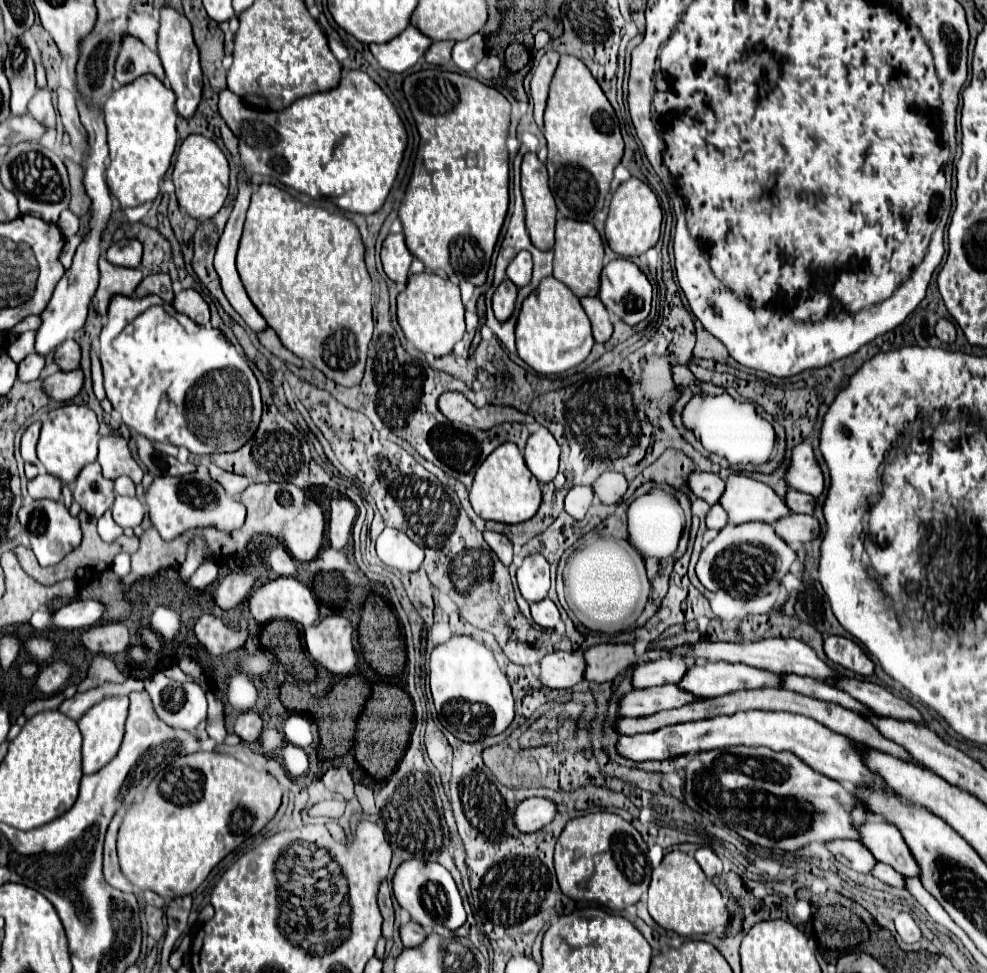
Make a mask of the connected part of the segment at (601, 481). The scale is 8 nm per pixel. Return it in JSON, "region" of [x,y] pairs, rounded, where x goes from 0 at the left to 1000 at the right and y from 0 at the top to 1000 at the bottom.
{"region":[[[614,484],[610,486],[604,494],[602,494],[602,507],[604,511],[614,517],[614,519],[620,519],[620,517],[626,517],[630,513],[630,509],[634,507],[636,503],[636,494],[632,488],[624,486],[624,484]]]}

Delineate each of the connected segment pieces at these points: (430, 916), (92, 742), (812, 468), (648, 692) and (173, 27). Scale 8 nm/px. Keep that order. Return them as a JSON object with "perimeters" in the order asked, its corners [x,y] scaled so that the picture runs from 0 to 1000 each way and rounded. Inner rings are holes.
{"perimeters":[[[[424,883],[409,885],[397,901],[397,914],[399,914],[399,922],[405,928],[405,932],[415,936],[417,945],[421,949],[426,949],[428,953],[450,951],[452,955],[460,957],[472,945],[472,936],[468,932],[468,924],[462,914],[462,908],[456,899],[456,895],[452,891],[448,891],[446,887],[424,885]],[[454,922],[458,922],[458,924],[454,924]]],[[[130,716],[122,718],[105,718],[97,727],[89,729],[85,737],[79,741],[79,747],[85,757],[83,766],[83,790],[85,794],[97,794],[97,790],[103,790],[107,784],[111,784],[118,774],[122,772],[124,760],[126,760],[126,745],[130,739]]],[[[811,455],[802,461],[802,470],[794,494],[798,501],[819,507],[823,511],[829,511],[835,505],[835,490],[825,472],[825,464],[821,455]]],[[[685,704],[642,708],[628,716],[626,733],[628,737],[652,737],[673,729],[691,727],[693,723],[699,723],[699,720],[703,720],[701,714],[693,714],[693,710],[689,710]]],[[[166,5],[162,9],[162,30],[160,30],[160,57],[164,61],[168,81],[178,98],[178,112],[186,122],[193,122],[205,100],[205,73],[201,65],[201,50],[195,40],[195,28],[186,13]]]]}

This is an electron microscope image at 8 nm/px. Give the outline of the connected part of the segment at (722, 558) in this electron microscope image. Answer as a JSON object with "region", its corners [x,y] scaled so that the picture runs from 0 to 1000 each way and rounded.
{"region":[[[752,538],[736,540],[723,556],[719,556],[707,575],[705,591],[717,607],[736,607],[746,616],[760,616],[756,609],[776,612],[790,601],[800,581],[806,577],[806,568],[784,548],[778,538]]]}

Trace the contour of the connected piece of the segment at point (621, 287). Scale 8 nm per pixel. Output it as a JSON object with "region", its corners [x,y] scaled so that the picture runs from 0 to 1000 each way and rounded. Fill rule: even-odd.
{"region":[[[638,266],[618,268],[608,283],[608,309],[632,332],[644,334],[655,328],[661,309],[661,293]]]}

